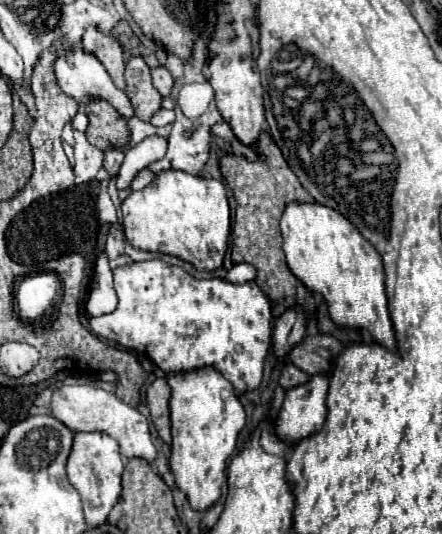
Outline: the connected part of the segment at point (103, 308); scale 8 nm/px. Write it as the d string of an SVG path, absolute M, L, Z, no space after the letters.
M101 254L97 258L95 276L91 282L87 312L91 318L97 318L103 314L111 314L117 308L117 304L119 304L119 300L117 300L117 294L113 290L113 274L109 268L109 260L105 254Z

